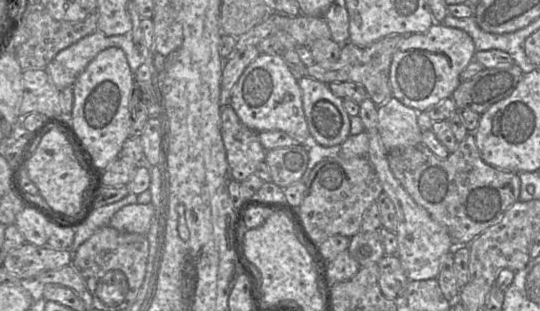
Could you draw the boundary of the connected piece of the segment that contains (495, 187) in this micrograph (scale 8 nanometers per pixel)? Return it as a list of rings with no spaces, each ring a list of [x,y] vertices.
[[[473,134],[459,142],[457,149],[446,159],[439,158],[423,144],[417,144],[388,153],[389,167],[413,200],[425,208],[432,219],[448,231],[454,248],[467,246],[490,226],[499,222],[505,212],[519,200],[520,178],[518,173],[505,172],[487,164],[481,157]]]

